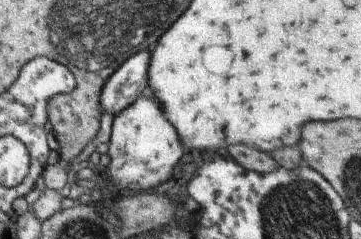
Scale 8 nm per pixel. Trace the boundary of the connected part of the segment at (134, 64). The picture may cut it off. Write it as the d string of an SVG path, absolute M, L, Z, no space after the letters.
M142 50L114 71L102 87L100 111L114 117L130 107L134 100L149 93L148 65L150 52Z

